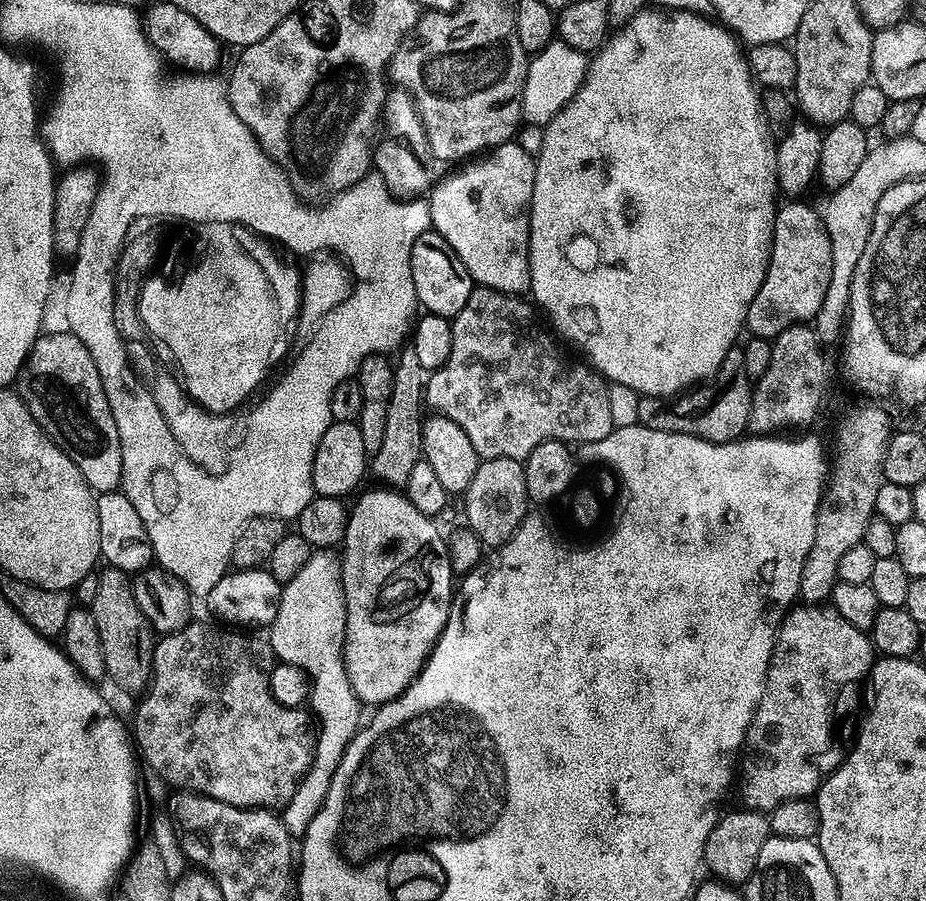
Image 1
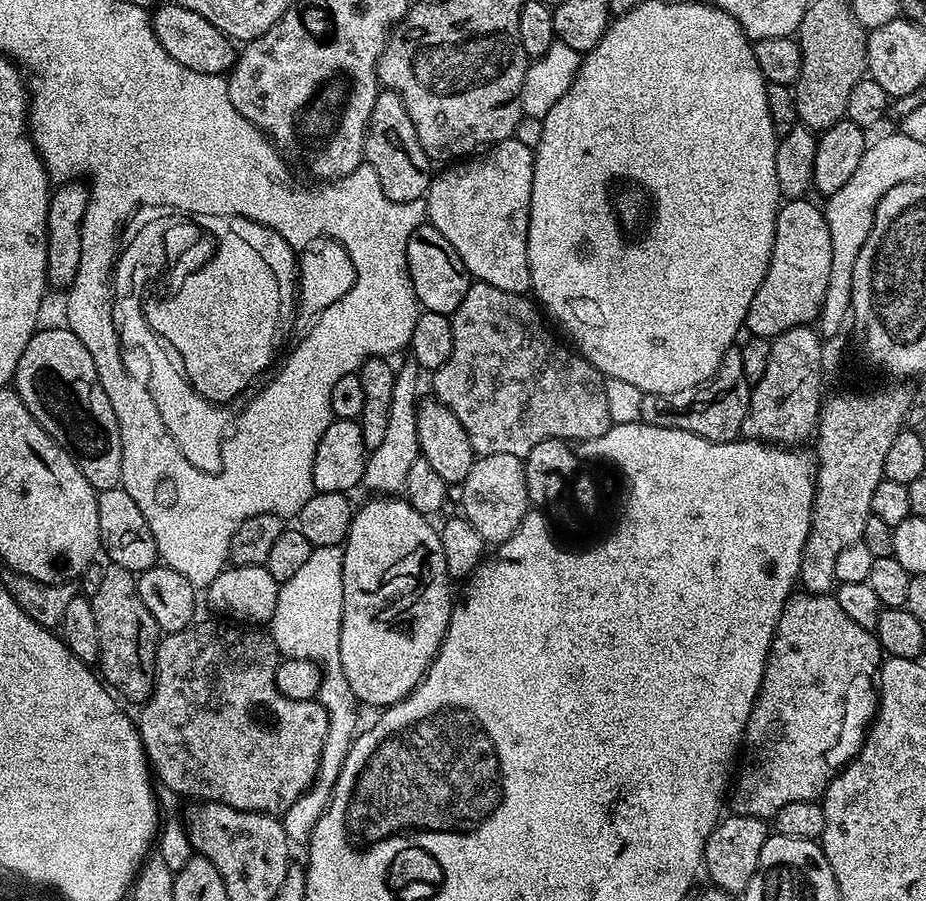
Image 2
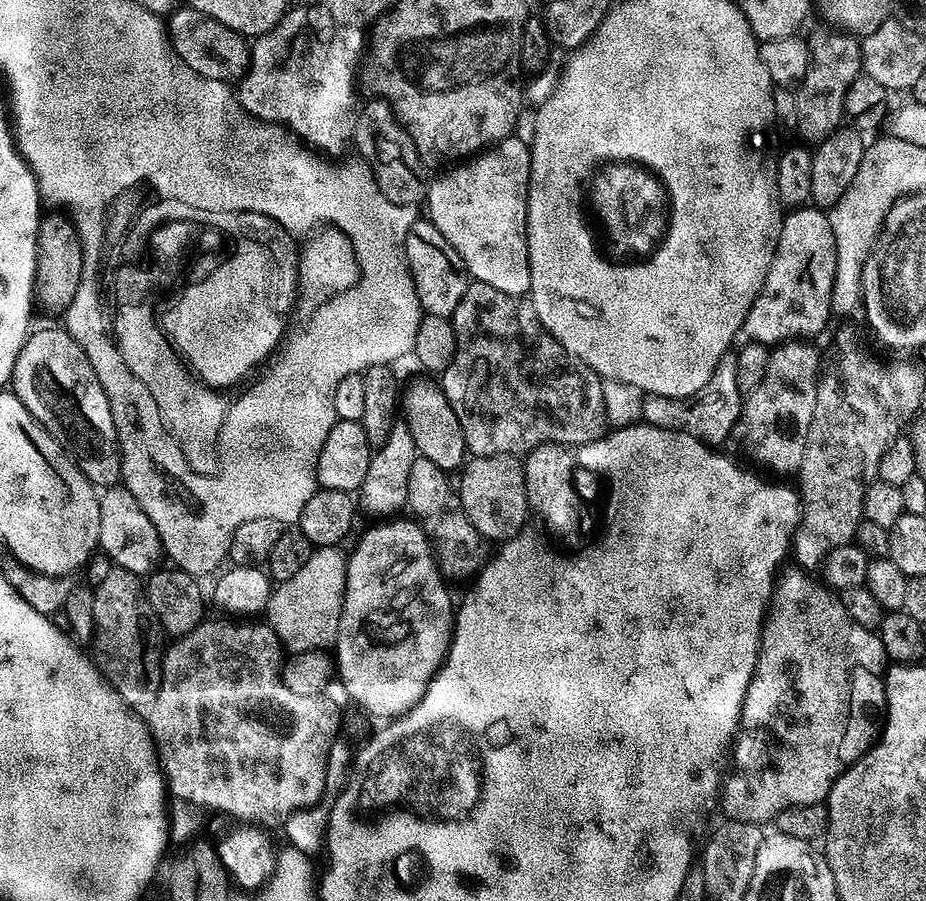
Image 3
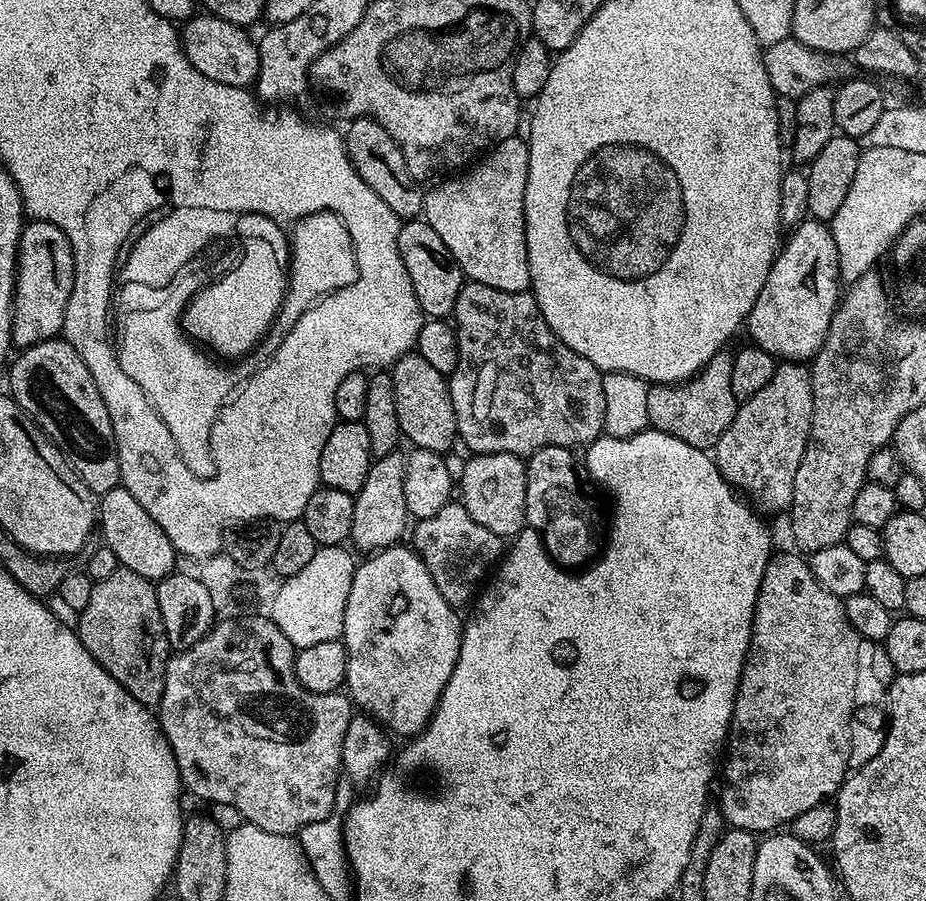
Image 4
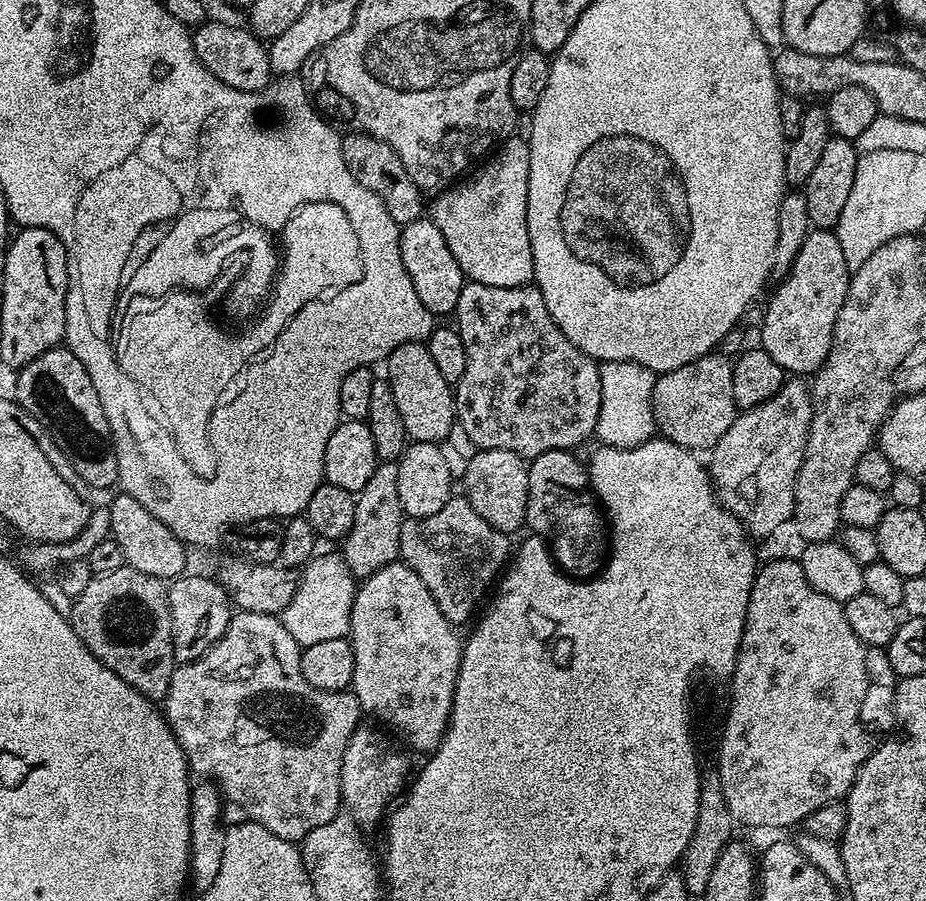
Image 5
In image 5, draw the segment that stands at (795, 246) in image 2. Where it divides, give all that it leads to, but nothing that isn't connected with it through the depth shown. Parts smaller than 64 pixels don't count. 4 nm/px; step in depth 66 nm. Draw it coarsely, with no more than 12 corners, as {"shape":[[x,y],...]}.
{"shape":[[809,231],[764,312],[759,347],[808,378],[832,349],[850,269]]}

